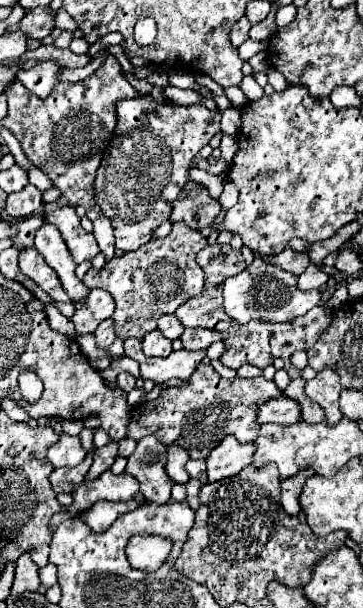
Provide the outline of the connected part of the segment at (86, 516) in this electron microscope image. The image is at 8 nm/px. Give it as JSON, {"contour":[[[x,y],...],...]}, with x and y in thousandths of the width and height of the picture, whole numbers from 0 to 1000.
{"contour":[[[364,821],[358,827],[298,827],[298,824],[270,824],[259,827],[248,837],[215,844],[215,850],[264,877],[275,873],[292,873],[320,854],[325,847],[347,844],[347,840],[364,840],[375,837],[380,827]]]}

